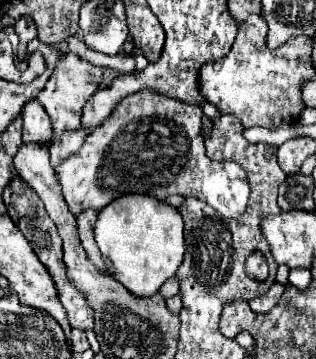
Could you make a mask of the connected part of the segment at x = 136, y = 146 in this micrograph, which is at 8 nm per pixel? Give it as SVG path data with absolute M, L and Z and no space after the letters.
M148 90L136 92L122 100L112 112L112 116L100 128L86 136L86 142L80 152L76 156L70 156L64 164L60 164L60 168L56 168L70 212L76 216L88 208L100 212L118 196L134 192L156 198L166 198L172 194L194 196L198 200L208 202L216 212L226 218L240 218L240 214L246 212L250 196L248 176L244 168L236 162L216 162L206 156L206 146L202 138L202 116L204 112L200 106L180 104L178 100L170 100Z

